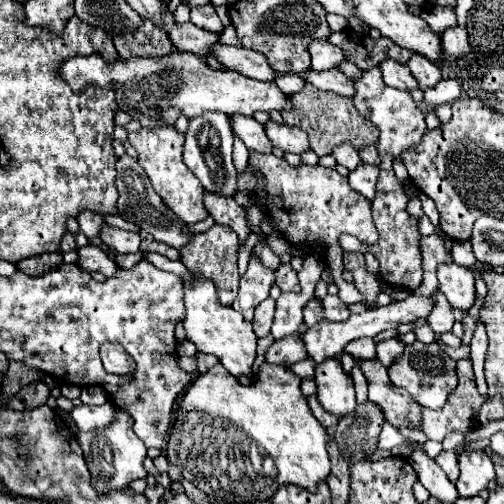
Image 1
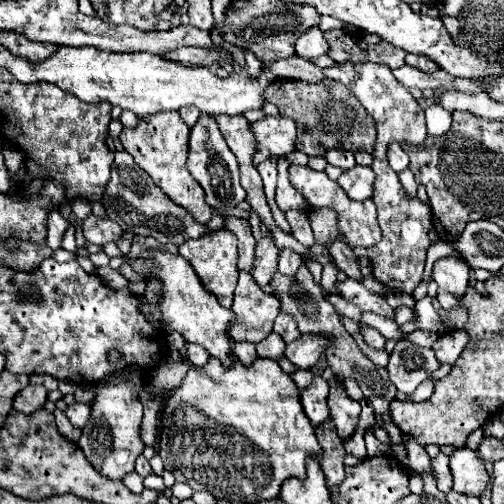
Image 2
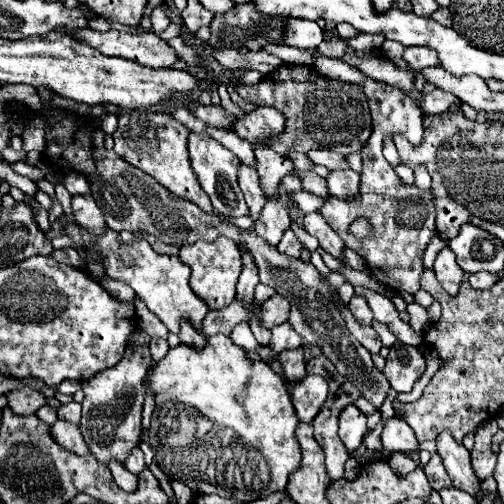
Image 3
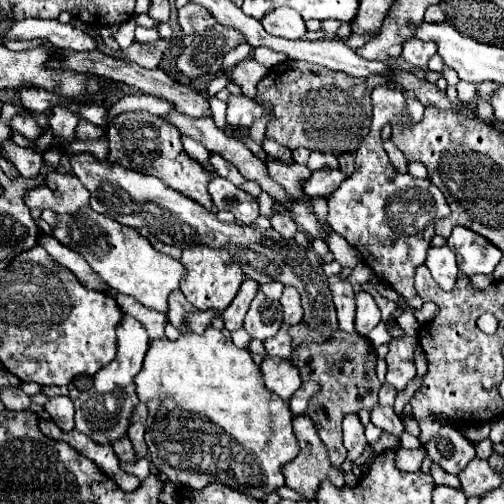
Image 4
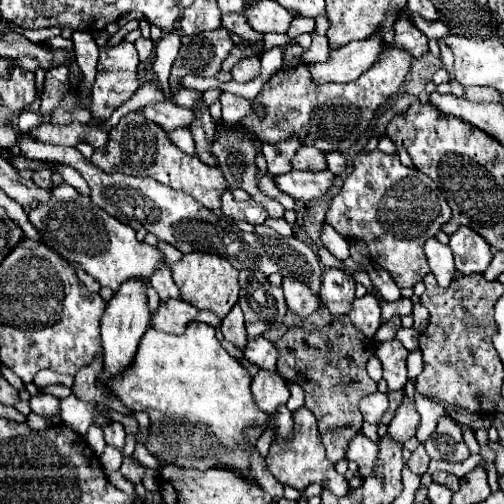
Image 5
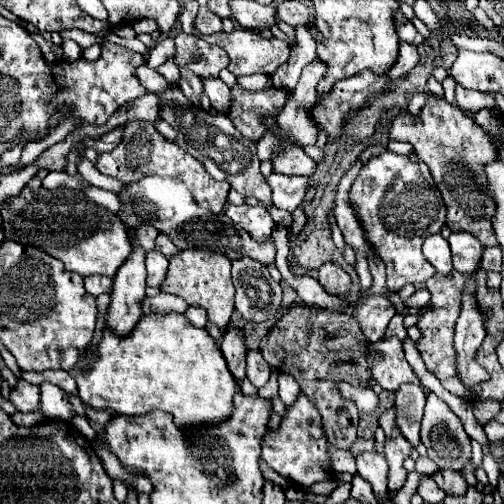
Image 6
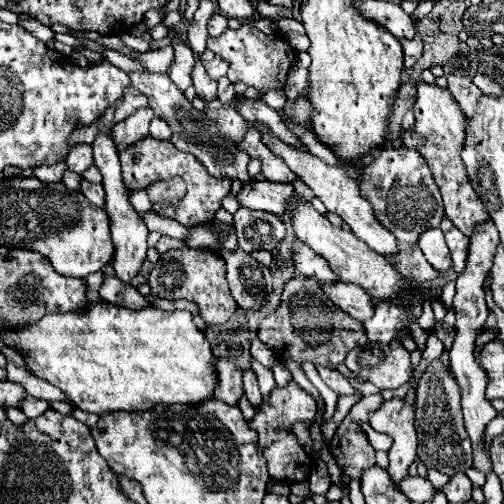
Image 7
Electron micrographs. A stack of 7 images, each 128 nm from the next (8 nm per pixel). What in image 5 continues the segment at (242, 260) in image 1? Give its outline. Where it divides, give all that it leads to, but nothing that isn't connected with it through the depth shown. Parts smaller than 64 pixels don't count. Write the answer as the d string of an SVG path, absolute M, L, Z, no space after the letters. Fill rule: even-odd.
M284 278L282 280L282 288L284 288L284 296L286 296L286 304L292 312L300 314L300 316L308 316L314 310L320 308L322 300L316 296L316 292L312 292L312 288L308 288L304 282L294 280L294 278ZM164 300L160 302L156 316L152 316L150 326L168 334L182 334L184 326L194 320L196 308L184 300Z

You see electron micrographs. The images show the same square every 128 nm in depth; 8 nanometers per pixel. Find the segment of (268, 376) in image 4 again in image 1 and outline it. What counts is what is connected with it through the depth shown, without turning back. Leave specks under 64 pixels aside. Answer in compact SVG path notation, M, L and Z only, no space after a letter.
M410 294L408 298L404 300L394 300L390 302L388 306L384 308L372 308L372 310L366 310L364 314L352 314L348 320L344 322L330 322L330 320L324 320L312 328L308 328L304 334L302 334L302 342L306 346L306 352L308 352L308 358L312 358L314 362L320 364L320 360L328 360L328 358L334 358L338 354L342 354L344 346L350 342L350 340L356 340L356 338L362 338L362 336L370 336L374 338L376 334L388 330L388 328L396 328L400 324L406 324L406 322L414 322L416 318L422 318L422 316L428 316L434 308L434 294L432 296L416 296L416 294Z

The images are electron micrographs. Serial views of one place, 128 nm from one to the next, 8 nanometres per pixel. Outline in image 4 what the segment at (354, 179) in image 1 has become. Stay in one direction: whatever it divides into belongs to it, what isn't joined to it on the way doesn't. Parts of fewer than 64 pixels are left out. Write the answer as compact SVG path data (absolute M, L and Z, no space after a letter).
M316 170L316 172L312 172L312 176L308 180L304 180L302 192L308 198L314 198L314 196L328 198L340 186L340 182L344 178L346 178L346 174L342 170Z

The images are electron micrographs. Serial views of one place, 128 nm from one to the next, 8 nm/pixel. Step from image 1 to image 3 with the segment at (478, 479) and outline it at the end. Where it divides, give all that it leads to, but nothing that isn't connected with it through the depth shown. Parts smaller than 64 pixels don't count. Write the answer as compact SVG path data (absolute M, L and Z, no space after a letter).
M448 430L438 434L436 446L438 446L438 456L442 458L444 468L450 474L454 486L474 496L480 488L480 480L476 478L470 466L470 452L462 444L458 444Z

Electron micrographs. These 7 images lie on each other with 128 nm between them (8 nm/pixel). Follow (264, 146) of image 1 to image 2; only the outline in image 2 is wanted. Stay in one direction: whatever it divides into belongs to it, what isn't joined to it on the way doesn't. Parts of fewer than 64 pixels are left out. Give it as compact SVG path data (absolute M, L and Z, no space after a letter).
M216 116L216 124L228 142L230 150L236 154L240 168L246 166L246 170L252 170L252 156L256 152L254 134L248 128L248 122L244 116Z

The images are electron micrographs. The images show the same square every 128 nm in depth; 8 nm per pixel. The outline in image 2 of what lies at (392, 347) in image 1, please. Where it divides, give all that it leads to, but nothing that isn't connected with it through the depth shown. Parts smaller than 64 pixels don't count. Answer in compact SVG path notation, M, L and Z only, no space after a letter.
M362 326L362 338L364 338L364 342L368 344L368 346L374 346L376 350L384 350L384 344L386 344L386 338L378 332L378 330L374 330L374 328L370 328L370 326Z

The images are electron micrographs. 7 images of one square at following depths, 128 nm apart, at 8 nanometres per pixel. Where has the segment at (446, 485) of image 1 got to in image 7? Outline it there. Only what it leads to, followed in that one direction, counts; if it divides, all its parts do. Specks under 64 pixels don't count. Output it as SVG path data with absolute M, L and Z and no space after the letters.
M316 366L316 370L322 376L322 380L328 384L328 388L332 388L338 396L350 396L350 394L356 394L358 396L358 392L350 386L350 382L338 370L324 368L324 366Z

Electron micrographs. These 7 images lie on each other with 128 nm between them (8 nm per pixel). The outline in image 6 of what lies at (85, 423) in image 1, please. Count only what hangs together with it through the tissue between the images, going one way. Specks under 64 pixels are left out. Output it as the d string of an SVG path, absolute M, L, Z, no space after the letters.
M18 380L18 384L10 390L8 400L20 412L34 412L34 410L38 410L38 404L40 404L40 390L38 390L38 386L32 386L24 380Z

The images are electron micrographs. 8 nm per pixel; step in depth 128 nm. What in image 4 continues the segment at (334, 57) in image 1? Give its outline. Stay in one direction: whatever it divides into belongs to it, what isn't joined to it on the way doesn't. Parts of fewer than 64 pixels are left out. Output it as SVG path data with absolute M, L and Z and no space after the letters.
M276 8L276 10L268 12L268 16L264 16L260 22L262 22L264 30L274 36L298 40L306 34L302 16L298 12L294 12L292 8Z

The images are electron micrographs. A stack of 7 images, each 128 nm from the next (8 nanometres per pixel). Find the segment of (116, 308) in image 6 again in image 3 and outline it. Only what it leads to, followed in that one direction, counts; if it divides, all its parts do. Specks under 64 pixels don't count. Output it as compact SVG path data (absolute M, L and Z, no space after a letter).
M134 328L128 348L124 352L124 358L104 370L92 376L92 380L84 380L84 400L82 400L82 420L80 420L80 432L90 446L90 452L96 456L98 462L108 464L108 460L124 462L132 448L140 444L142 436L142 424L140 424L140 412L144 402L144 386L142 380L148 374L148 368L152 364L150 352L148 352L150 336L142 328Z

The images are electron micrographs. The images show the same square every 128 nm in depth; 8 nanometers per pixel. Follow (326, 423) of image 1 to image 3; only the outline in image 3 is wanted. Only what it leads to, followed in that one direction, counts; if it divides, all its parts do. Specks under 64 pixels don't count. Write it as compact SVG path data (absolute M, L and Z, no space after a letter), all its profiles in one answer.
M306 376L290 392L296 416L300 422L312 422L328 396L328 384L322 376Z

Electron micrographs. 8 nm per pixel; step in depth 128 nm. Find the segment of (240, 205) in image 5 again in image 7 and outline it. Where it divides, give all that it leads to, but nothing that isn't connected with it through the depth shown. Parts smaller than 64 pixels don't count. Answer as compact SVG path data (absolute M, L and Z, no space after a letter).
M238 208L234 214L234 228L238 236L238 246L244 252L252 250L276 250L286 234L284 222L262 210Z

